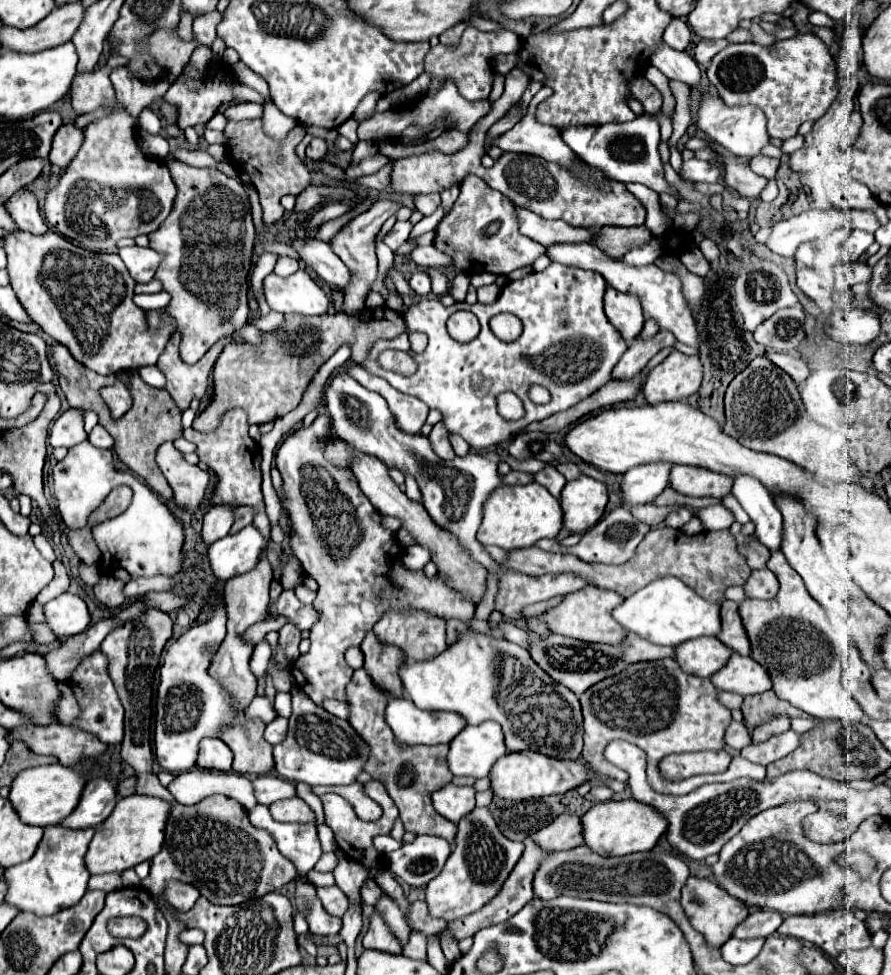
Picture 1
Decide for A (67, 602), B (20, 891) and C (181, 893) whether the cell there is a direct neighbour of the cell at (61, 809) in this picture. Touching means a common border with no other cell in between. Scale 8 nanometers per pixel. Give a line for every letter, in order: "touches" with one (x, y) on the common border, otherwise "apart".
A: apart
B: touches (50, 823)
C: apart

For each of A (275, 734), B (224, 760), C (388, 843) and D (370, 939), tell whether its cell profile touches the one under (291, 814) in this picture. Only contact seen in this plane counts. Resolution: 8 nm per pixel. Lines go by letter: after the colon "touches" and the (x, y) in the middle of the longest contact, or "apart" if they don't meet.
A: apart
B: apart
C: apart
D: apart

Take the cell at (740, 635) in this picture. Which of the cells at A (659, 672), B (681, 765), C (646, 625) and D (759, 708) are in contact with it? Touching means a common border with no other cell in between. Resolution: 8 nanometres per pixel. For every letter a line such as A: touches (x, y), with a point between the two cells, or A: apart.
A: apart
B: apart
C: touches (720, 619)
D: apart

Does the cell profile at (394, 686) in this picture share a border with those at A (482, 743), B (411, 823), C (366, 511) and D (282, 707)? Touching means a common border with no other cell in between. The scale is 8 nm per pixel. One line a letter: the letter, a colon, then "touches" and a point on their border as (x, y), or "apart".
A: apart
B: touches (376, 683)
C: touches (364, 637)
D: apart

